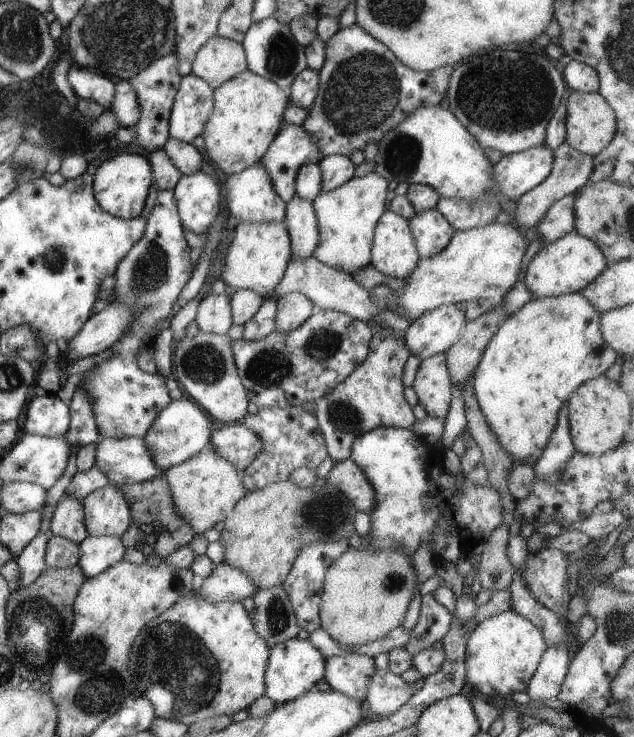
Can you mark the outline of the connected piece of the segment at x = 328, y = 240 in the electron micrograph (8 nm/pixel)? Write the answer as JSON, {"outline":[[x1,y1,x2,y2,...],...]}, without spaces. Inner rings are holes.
{"outline":[[372,171,366,173,366,176,355,176,336,190,320,193,313,200,320,242,312,257,351,275,370,265,375,228,386,210,388,183,389,180]]}

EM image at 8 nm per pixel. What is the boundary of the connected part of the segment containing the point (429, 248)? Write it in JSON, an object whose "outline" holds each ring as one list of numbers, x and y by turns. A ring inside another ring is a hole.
{"outline":[[437,209,417,212,409,221,419,258,440,254,455,233,452,225]]}

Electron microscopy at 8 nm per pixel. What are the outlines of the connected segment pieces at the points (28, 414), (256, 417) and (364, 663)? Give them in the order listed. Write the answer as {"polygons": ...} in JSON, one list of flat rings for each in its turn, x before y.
{"polygons":[[[56,395,32,396,25,409,24,433,60,438,70,425,69,405]],[[303,405,259,408,256,414,247,413,239,423,256,432,256,436,260,436,260,442,264,444,242,478,247,493,288,480,288,476,296,468,304,466,309,470,316,470,329,456,317,416,314,412,306,411]],[[356,653,342,654,327,658,324,679,332,689,356,700,365,700,370,682,368,678,374,672,374,658]]]}

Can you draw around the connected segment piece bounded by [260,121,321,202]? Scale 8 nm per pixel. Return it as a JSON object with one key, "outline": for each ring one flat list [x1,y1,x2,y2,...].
{"outline":[[282,121,276,138,260,162,272,178,278,196,288,202,296,194,296,176,304,164,318,163,320,150,302,125]]}

